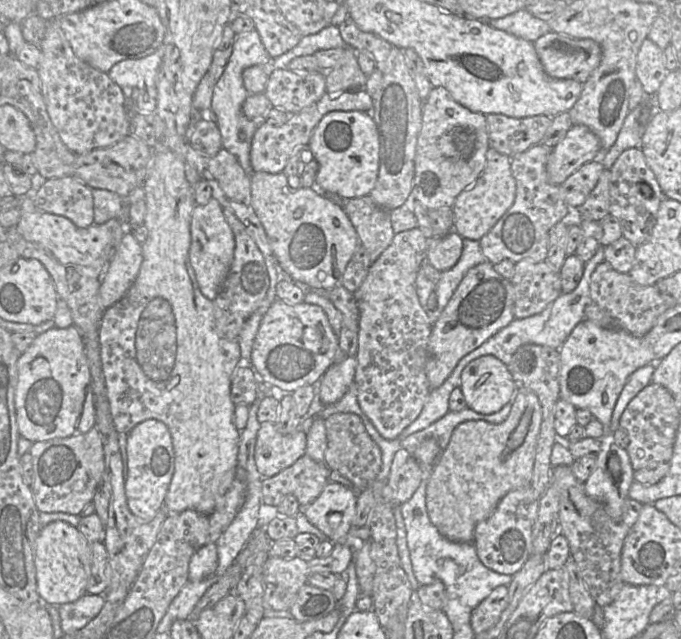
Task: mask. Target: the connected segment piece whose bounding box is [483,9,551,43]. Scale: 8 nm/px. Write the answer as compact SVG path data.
M527 9L519 10L502 18L483 21L487 21L489 26L497 30L507 32L532 43L551 31L546 21L535 18Z

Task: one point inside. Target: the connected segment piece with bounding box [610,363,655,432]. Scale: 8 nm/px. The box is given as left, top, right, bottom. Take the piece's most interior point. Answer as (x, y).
(642, 377)

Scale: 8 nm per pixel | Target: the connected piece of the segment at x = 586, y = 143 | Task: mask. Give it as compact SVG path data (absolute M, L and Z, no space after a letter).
M572 125L563 139L551 149L546 173L548 181L561 185L582 165L602 155L598 137L585 125Z

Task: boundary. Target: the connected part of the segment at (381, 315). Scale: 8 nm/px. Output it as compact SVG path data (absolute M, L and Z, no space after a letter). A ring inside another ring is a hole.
M419 227L395 234L391 244L370 265L362 284L353 293L359 310L357 366L353 383L362 412L380 436L387 440L398 438L416 420L431 390L426 376L426 362L433 324L419 303L415 286L417 272L427 261L427 251L428 239Z

